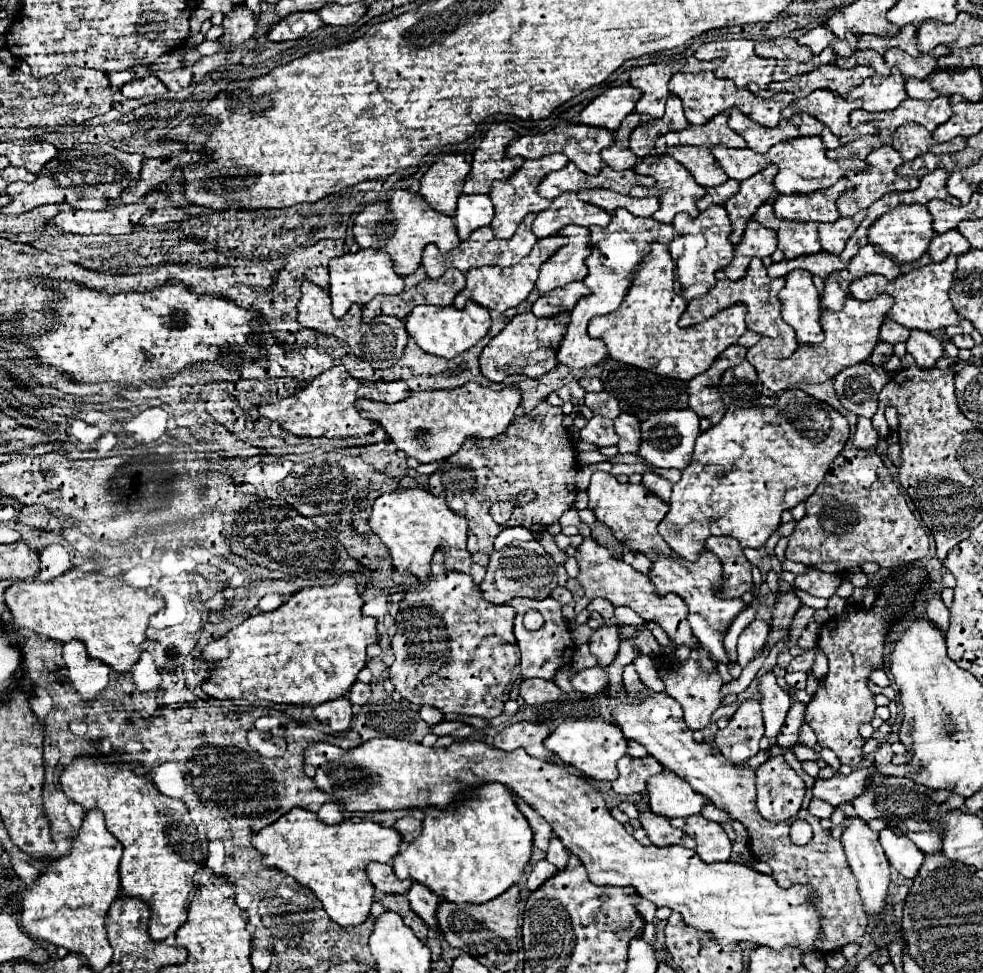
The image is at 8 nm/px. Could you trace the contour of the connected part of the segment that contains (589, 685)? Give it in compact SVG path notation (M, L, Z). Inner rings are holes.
M600 666L584 668L584 670L578 670L570 678L570 682L572 682L574 690L578 690L578 692L584 692L584 694L600 694L600 692L606 690L608 674Z

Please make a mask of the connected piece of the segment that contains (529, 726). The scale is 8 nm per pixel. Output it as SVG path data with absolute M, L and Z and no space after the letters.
M514 722L506 728L502 728L496 736L494 736L494 746L504 750L504 752L512 752L516 748L524 748L530 756L542 758L542 760L550 760L552 752L548 752L544 748L544 738L548 736L548 728L534 724L534 722Z

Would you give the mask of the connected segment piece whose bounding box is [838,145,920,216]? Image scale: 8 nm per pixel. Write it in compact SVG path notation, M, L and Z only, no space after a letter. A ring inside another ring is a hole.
M885 145L871 152L865 161L868 163L868 169L866 172L851 172L848 175L850 181L853 181L853 187L850 190L844 190L844 194L838 198L838 212L840 216L854 216L858 214L860 210L866 210L872 202L876 202L878 198L882 198L886 192L892 192L892 190L912 190L912 188L918 188L920 180L918 178L902 178L896 174L895 168L904 163L899 152L892 146Z

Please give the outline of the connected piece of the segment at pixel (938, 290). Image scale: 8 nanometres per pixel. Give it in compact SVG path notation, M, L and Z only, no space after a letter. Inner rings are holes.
M948 256L942 262L930 262L926 266L914 268L908 274L900 274L894 280L882 278L880 274L870 274L870 276L862 276L856 278L850 284L850 294L854 294L854 298L858 300L870 300L876 294L890 294L894 298L894 306L890 308L888 316L892 320L896 320L898 324L914 330L938 330L938 328L946 328L946 326L954 326L958 324L958 314L952 308L952 302L948 298L948 290L952 286L952 274L956 270L956 256Z

